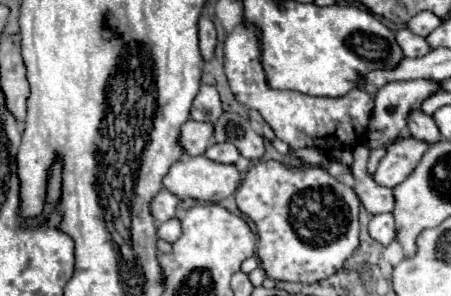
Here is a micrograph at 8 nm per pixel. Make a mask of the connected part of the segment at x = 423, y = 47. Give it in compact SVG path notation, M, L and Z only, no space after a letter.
M408 28L398 30L396 40L398 40L400 48L404 50L406 58L418 58L418 56L424 56L424 54L428 54L432 50L430 44L422 36L414 36Z

